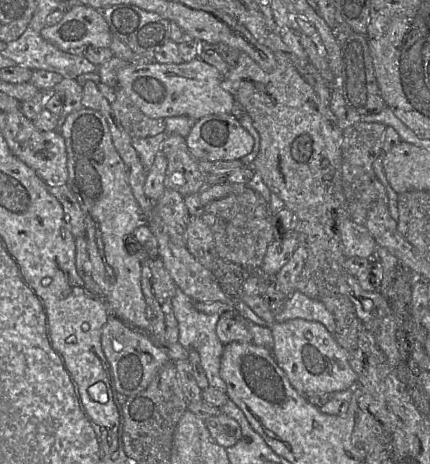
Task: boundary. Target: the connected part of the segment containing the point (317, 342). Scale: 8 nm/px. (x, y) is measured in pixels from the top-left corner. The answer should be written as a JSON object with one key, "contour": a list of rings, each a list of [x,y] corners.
{"contour":[[[243,294],[240,299],[270,327],[273,337],[271,353],[299,394],[311,396],[337,392],[357,385],[357,375],[349,364],[346,351],[323,324],[300,318],[275,322],[275,315],[260,295]]]}

